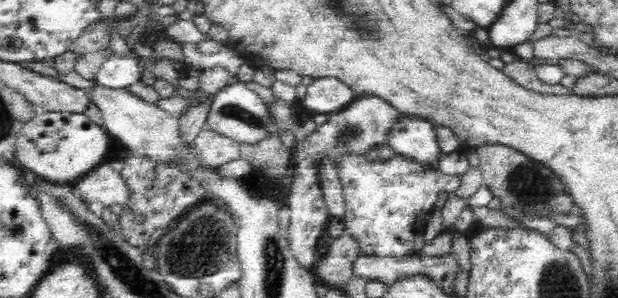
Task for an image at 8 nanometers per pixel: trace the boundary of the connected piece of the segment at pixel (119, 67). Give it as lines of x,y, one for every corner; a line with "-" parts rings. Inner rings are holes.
134,50
124,57
112,54
102,64
95,79
100,85
112,89
127,88
140,80
140,61

